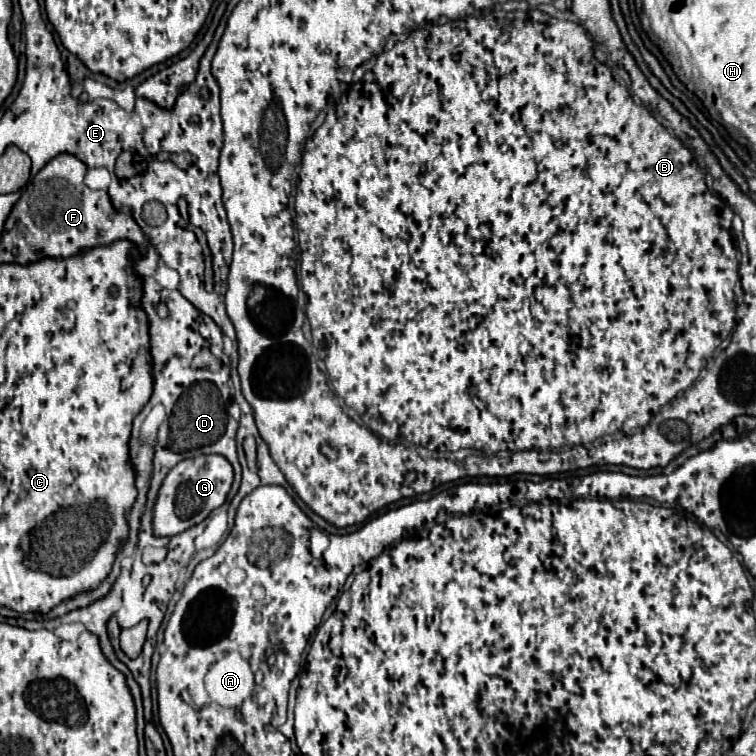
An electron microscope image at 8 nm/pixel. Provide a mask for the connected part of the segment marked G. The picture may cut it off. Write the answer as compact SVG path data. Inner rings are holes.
M199 455L193 459L183 459L175 465L163 481L159 499L155 505L153 531L155 535L177 535L197 523L201 523L213 509L221 507L233 483L233 467L225 457L219 455Z

